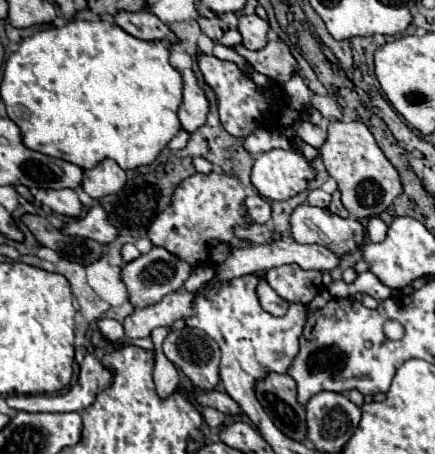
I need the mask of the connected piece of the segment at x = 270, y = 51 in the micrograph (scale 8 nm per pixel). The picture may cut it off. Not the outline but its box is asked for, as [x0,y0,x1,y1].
[236,40,300,84]

